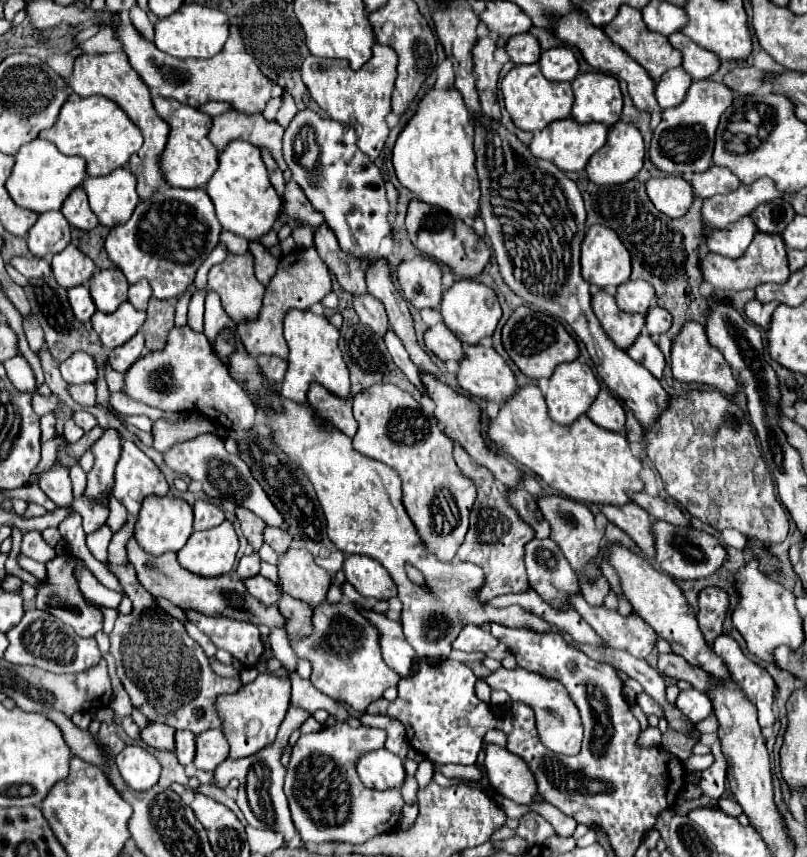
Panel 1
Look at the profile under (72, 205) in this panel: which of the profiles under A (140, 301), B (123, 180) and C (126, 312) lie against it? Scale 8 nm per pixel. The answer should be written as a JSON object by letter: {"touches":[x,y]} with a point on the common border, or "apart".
{"A":"apart","B":{"touches":[90,205]},"C":"apart"}

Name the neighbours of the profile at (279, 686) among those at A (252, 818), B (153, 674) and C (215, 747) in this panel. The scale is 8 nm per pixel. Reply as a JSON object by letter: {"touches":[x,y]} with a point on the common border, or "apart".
{"A":{"touches":[268,745]},"B":{"touches":[217,701]},"C":{"touches":[227,741]}}

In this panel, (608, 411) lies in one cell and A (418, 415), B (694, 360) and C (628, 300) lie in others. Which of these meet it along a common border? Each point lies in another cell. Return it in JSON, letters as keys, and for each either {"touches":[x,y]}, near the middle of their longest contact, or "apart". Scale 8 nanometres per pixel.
{"A":"apart","B":"apart","C":"apart"}

